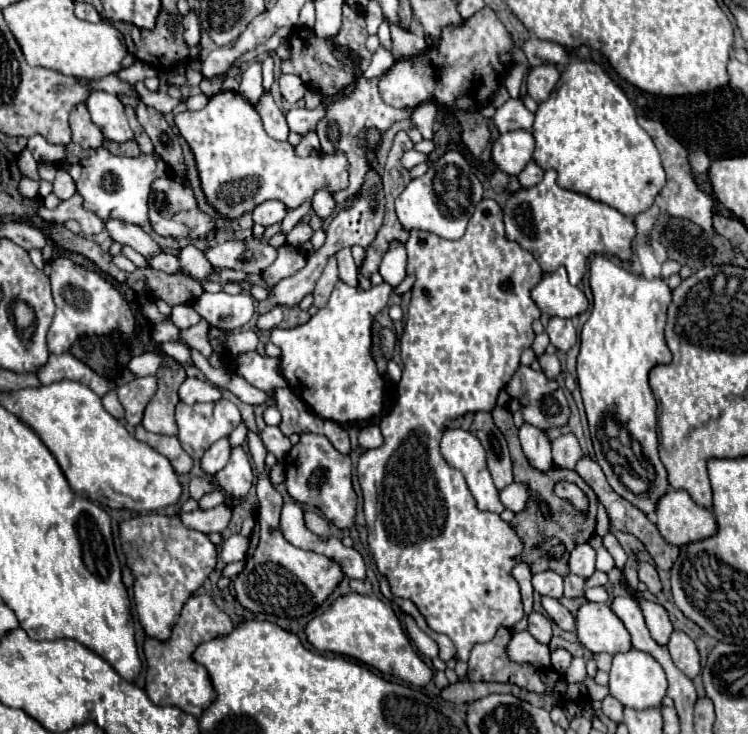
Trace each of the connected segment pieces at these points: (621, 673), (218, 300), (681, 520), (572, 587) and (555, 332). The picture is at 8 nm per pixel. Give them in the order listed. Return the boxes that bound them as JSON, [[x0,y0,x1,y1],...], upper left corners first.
[[610,650,666,710],[192,292,254,332],[656,488,718,546],[564,574,584,600],[546,318,578,352]]

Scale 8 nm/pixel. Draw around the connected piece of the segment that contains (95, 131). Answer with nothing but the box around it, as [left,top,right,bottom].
[70,104,104,148]

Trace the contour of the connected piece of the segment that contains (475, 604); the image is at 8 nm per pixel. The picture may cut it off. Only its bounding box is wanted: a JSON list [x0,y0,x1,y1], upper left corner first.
[358,200,542,660]

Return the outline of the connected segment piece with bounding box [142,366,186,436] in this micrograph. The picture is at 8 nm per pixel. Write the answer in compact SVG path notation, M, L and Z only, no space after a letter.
M176 366L174 370L160 368L156 378L158 378L158 392L146 406L142 426L148 432L176 436L178 424L174 420L174 406L178 404L178 386L184 382L186 372L182 366Z

